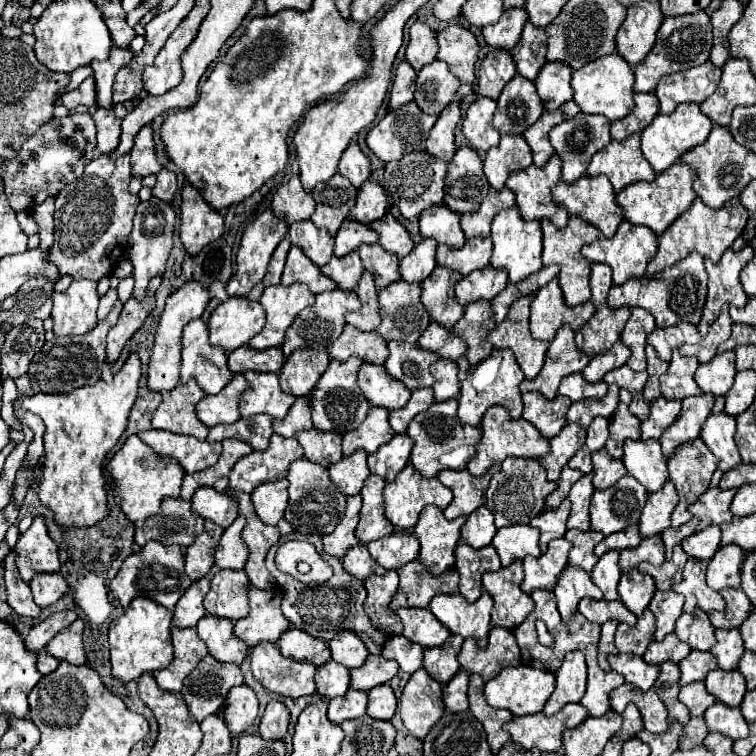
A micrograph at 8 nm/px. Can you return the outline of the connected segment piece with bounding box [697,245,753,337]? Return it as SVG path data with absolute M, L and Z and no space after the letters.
M747 245L739 253L733 253L731 249L723 253L723 259L719 263L705 261L705 269L709 273L709 289L707 289L707 303L703 307L703 317L697 325L701 337L707 335L707 327L719 317L719 311L725 303L743 307L747 303L747 295L739 283L739 273L747 265L747 261L753 259L753 249Z

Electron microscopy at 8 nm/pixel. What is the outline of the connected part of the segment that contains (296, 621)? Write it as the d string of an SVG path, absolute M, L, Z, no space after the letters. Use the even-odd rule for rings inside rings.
M289 533L285 537L281 537L281 541L277 545L273 545L267 553L267 569L273 573L273 577L277 579L279 583L279 589L283 593L283 603L281 603L281 611L285 615L285 619L291 623L291 627L295 629L301 629L321 641L331 641L335 633L339 631L355 631L355 633L367 633L377 645L381 645L387 635L385 633L377 633L371 623L369 623L369 617L365 615L363 611L363 601L365 601L365 589L363 589L363 583L355 581L353 579L353 585L351 585L351 575L347 575L347 571L343 571L343 565L339 559L327 555L321 547L321 537L319 535L299 535L299 533ZM289 539L307 539L309 543L315 545L315 549L321 553L321 557L333 567L333 577L325 583L309 583L309 585L303 585L299 583L297 579L281 573L277 567L275 567L275 553L279 549L279 545L283 545L285 541Z

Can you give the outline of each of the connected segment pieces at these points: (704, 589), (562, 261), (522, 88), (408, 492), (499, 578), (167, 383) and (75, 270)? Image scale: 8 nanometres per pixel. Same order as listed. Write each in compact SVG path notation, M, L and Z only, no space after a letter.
M689 559L683 569L683 581L673 587L675 593L685 595L685 611L689 615L695 615L695 611L713 611L723 609L725 601L721 599L721 593L713 591L705 583L705 567L707 563L699 559Z
M569 217L569 223L563 229L557 229L551 221L543 219L541 221L543 229L543 265L557 265L559 267L559 285L563 291L565 305L575 307L579 303L585 303L591 299L591 289L589 289L589 275L591 267L587 259L581 255L581 247L587 243L593 243L599 237L599 229L595 225L589 225L581 217Z
M515 75L497 99L497 111L493 117L493 127L501 135L523 135L527 127L539 121L543 113L541 99L537 97L535 83Z
M407 465L393 483L387 483L385 485L385 491L383 491L383 497L385 497L385 517L397 527L397 529L411 529L415 523L417 523L417 517L421 513L423 507L427 505L435 505L439 509L445 509L451 499L453 499L453 493L449 487L445 487L443 483L439 483L437 477L433 479L423 479L421 473L413 467L413 465Z
M521 561L511 563L511 567L507 567L507 569L501 567L499 571L491 571L491 573L483 575L483 589L495 601L495 607L491 611L491 623L493 625L499 625L499 627L505 627L505 629L513 629L519 623L523 623L523 619L527 619L527 615L533 611L533 599L519 589L521 579L523 579L523 563Z
M191 279L187 281L181 289L177 289L175 293L169 295L165 311L161 315L159 321L159 329L155 335L155 343L153 343L153 353L151 353L151 363L149 363L149 379L147 385L153 391L171 391L177 383L179 383L179 371L181 371L181 331L183 327L191 321L203 315L207 303L209 303L211 295L209 289L205 285L201 285L199 281Z
M101 155L85 167L79 179L57 193L55 243L49 249L49 259L59 267L61 275L97 281L99 277L109 275L123 257L135 209L141 203L141 199L129 191L129 179L131 163L127 155L119 157L115 163L111 163L109 155Z

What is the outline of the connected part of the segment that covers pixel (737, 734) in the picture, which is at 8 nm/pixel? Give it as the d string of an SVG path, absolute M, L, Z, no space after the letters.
M715 703L705 711L705 723L711 733L721 733L721 735L729 737L731 741L745 739L749 733L749 727L747 727L741 711L723 707L721 703Z

